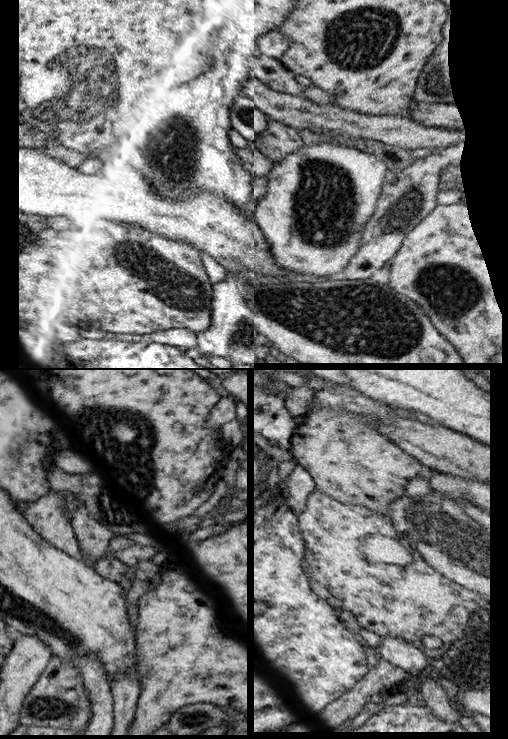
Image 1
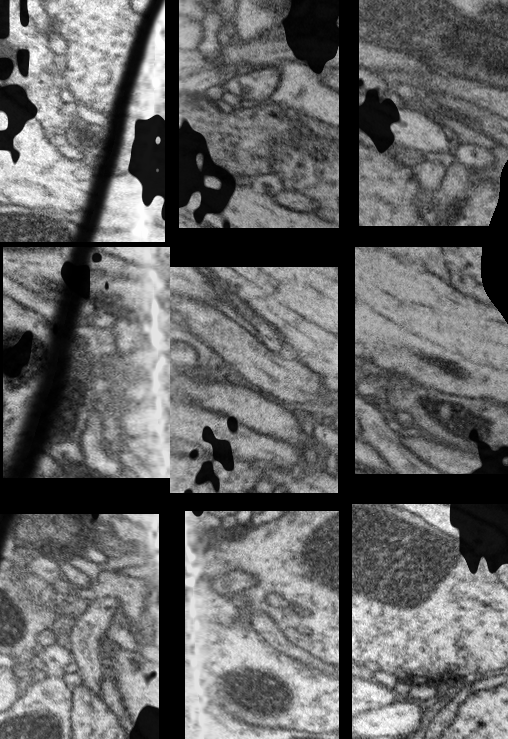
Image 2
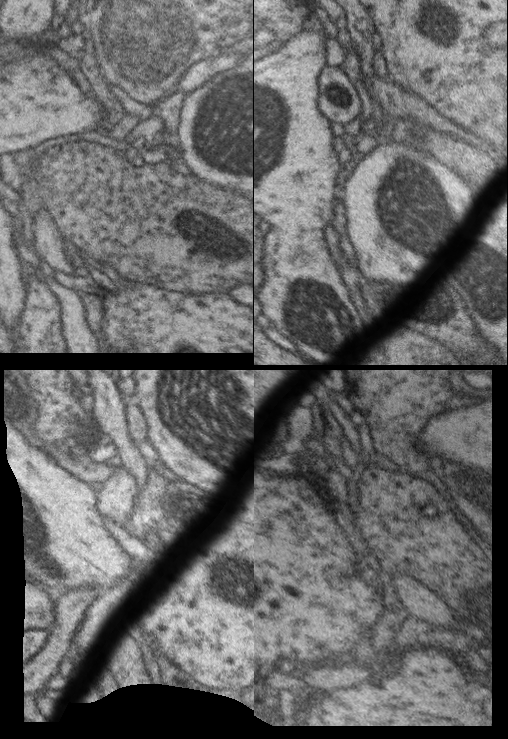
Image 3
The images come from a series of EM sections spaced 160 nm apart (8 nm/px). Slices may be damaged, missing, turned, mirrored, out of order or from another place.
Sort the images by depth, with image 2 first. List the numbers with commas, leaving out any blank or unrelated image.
2, 1, 3

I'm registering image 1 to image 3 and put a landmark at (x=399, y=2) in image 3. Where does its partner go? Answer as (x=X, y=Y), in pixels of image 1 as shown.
(x=319, y=26)

